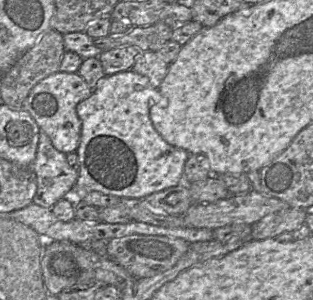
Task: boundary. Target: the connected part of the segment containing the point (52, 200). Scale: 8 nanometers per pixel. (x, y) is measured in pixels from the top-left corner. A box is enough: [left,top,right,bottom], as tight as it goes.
[32,130,79,208]

